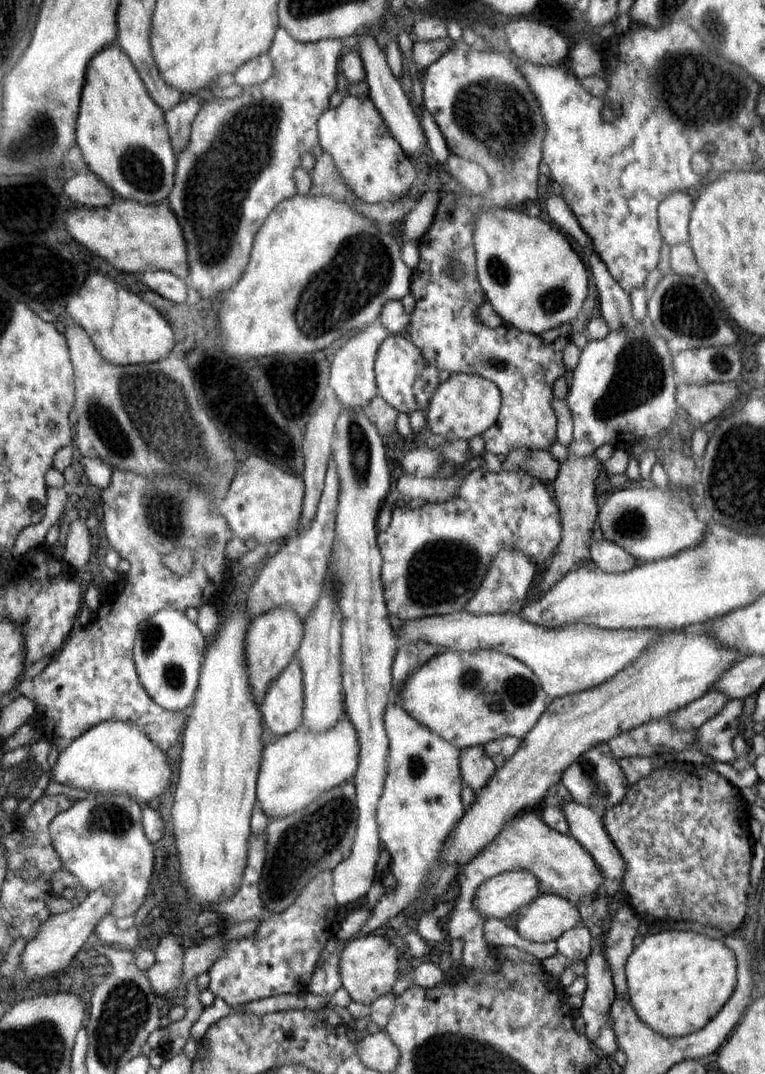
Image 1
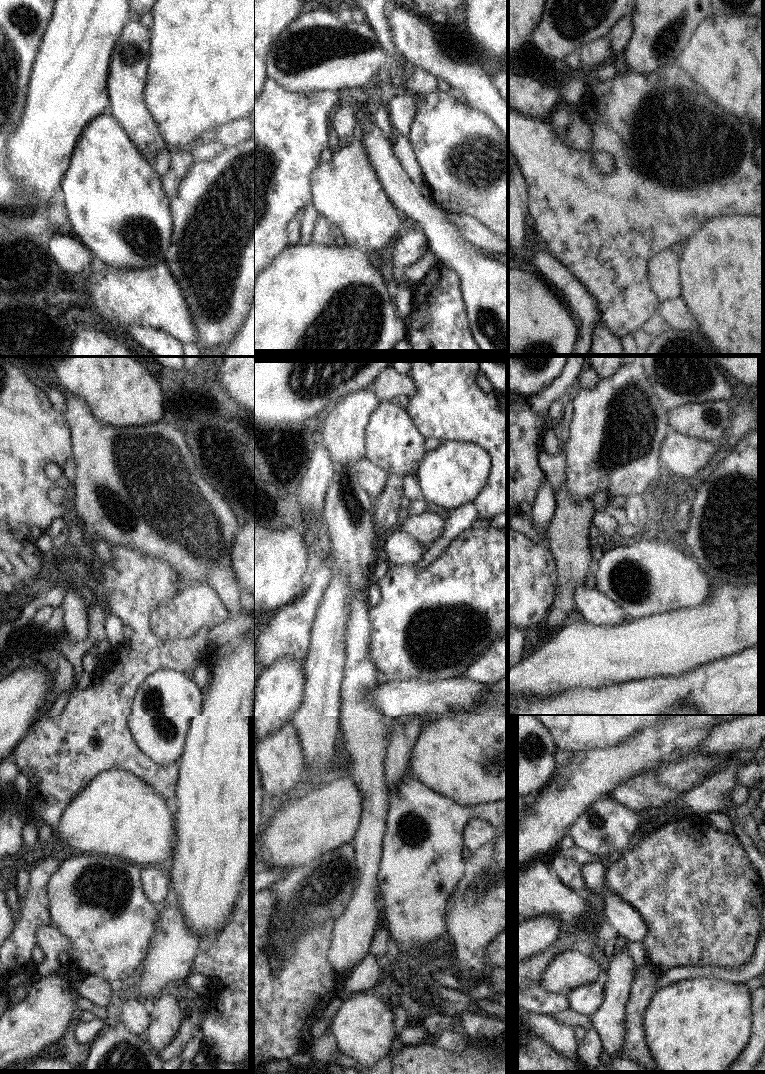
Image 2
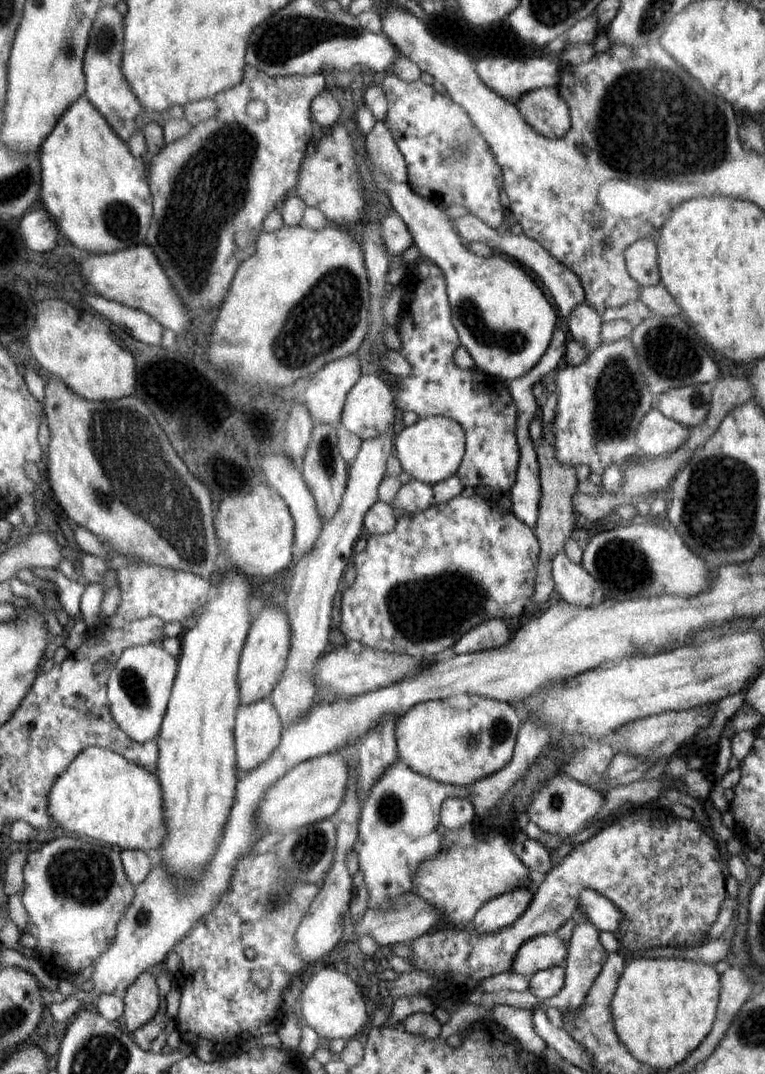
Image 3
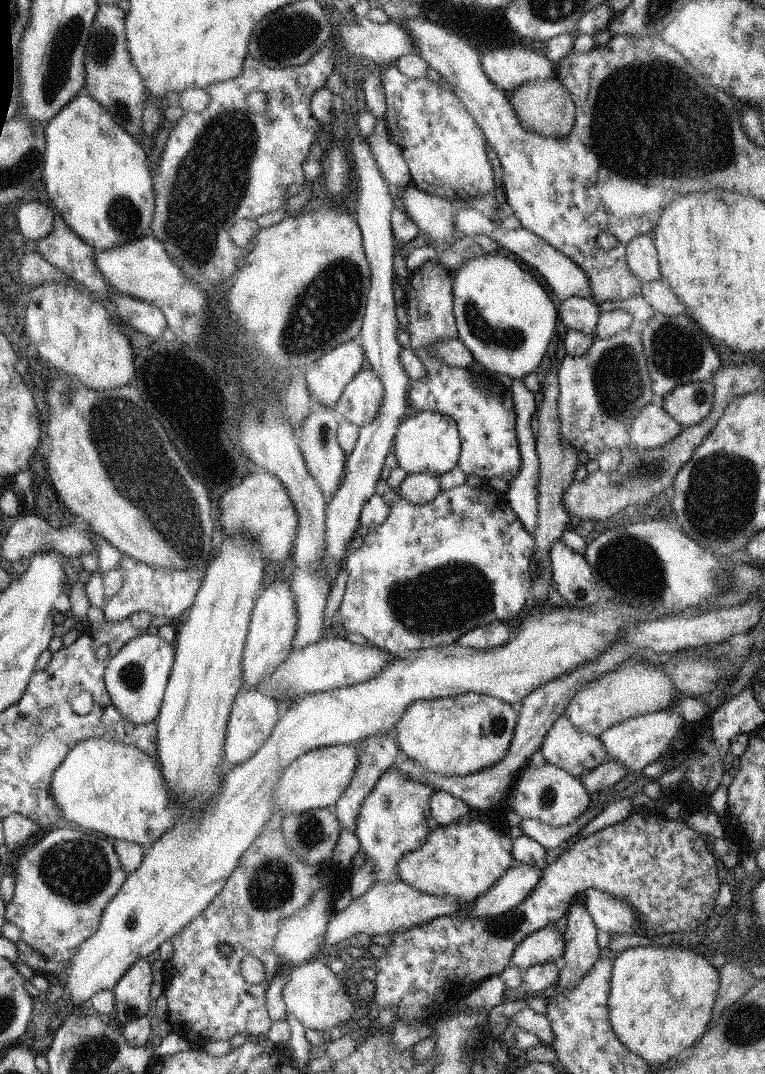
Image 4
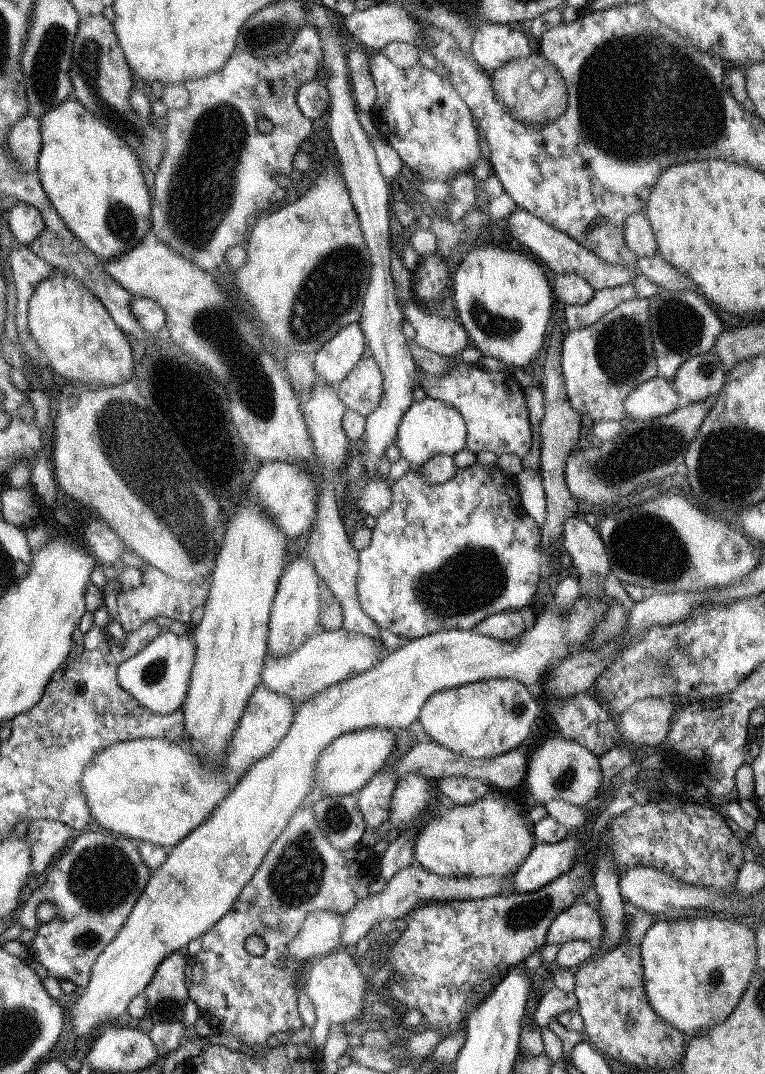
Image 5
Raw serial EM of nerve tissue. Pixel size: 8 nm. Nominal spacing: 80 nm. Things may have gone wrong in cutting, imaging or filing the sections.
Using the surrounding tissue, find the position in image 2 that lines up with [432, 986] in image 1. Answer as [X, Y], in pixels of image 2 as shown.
[430, 1048]

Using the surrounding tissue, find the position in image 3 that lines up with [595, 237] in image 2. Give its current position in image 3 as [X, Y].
[573, 222]

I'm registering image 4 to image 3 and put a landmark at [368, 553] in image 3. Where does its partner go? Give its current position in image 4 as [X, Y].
[364, 547]

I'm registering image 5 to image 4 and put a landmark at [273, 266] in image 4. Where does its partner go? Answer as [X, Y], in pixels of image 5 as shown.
[269, 260]

